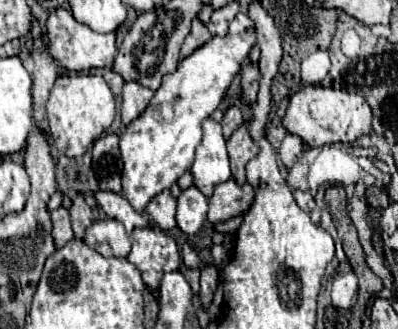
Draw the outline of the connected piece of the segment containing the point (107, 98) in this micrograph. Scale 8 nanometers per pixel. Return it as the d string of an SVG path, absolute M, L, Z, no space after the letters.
M83 73L61 75L55 81L47 99L47 119L53 145L68 157L83 156L93 145L93 141L101 137L101 133L115 119L113 93L101 75L83 75Z

